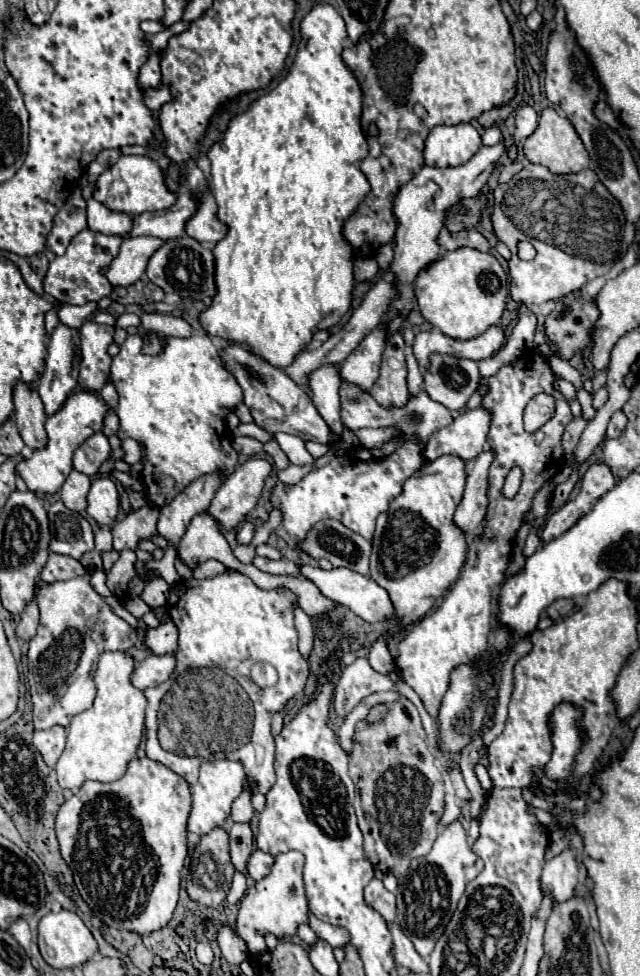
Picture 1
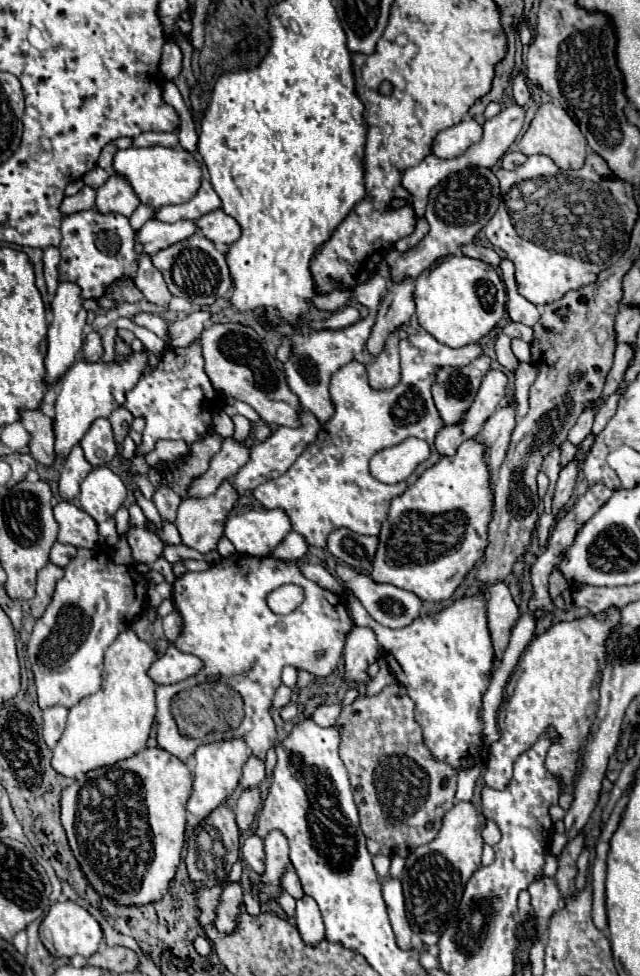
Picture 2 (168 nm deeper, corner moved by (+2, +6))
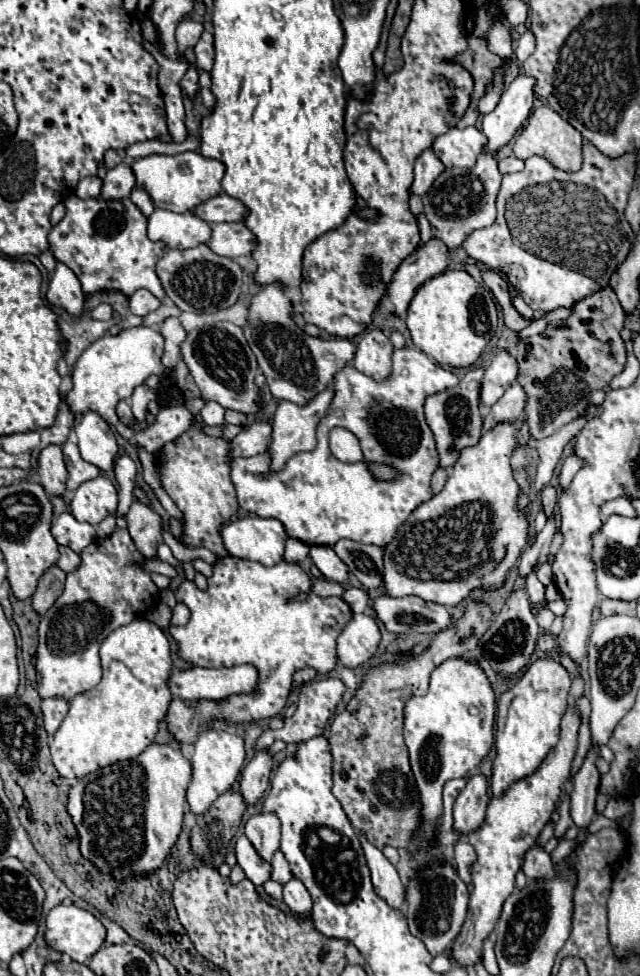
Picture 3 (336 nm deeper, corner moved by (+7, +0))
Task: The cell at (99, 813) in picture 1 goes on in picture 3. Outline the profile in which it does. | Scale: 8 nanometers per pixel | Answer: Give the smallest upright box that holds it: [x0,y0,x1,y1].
[69,744,191,878]

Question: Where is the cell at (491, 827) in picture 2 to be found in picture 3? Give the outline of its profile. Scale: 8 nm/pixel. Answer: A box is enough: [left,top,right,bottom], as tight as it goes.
[453,840,477,884]

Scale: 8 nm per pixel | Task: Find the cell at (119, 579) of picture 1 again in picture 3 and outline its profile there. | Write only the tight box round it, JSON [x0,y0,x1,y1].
[127,502,163,558]

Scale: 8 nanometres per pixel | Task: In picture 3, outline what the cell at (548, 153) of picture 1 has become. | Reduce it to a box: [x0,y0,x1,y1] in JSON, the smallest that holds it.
[513,106,581,172]

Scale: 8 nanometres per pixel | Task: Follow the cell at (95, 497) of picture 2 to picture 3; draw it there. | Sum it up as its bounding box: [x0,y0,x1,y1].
[71,476,117,526]

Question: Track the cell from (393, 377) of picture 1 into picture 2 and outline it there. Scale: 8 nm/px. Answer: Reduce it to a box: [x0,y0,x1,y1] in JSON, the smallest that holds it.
[362,332,400,390]

